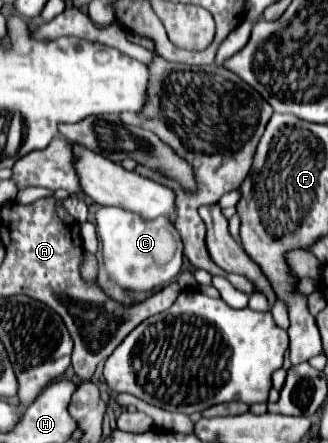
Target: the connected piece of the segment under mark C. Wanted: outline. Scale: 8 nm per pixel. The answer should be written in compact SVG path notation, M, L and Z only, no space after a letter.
M100 207L96 211L96 231L102 241L102 259L110 281L124 291L148 293L170 285L182 269L182 239L174 225L164 217L144 221L136 213L118 207Z

